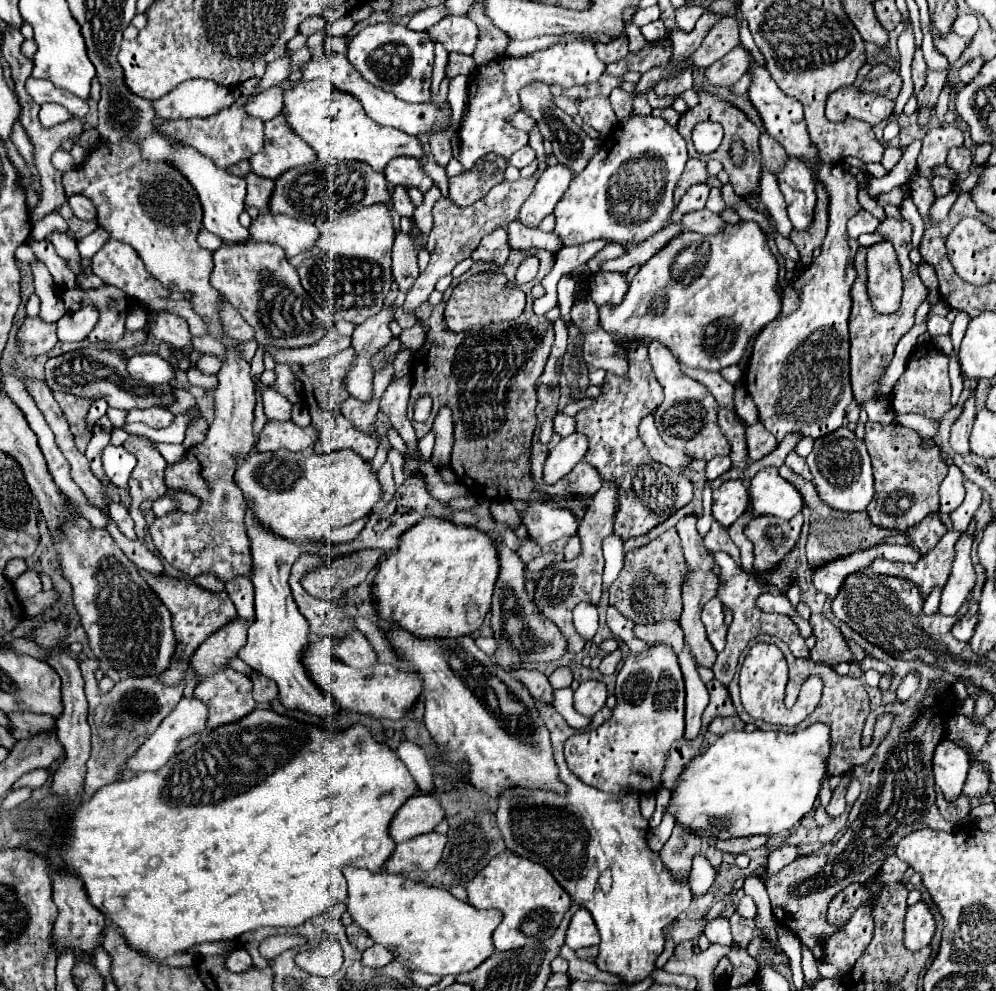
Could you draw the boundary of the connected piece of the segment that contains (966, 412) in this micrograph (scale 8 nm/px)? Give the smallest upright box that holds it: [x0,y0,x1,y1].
[950,388,976,454]

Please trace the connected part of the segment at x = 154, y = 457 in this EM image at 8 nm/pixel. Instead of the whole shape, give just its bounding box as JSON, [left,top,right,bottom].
[122,434,166,544]

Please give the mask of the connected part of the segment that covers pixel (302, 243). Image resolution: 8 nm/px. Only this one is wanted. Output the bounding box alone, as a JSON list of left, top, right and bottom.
[250,214,318,258]

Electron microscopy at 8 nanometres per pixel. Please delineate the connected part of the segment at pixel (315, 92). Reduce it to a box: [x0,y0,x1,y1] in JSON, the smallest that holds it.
[284,80,424,172]

